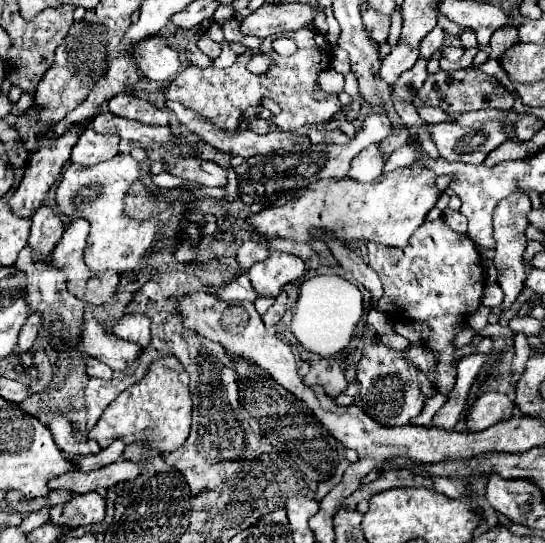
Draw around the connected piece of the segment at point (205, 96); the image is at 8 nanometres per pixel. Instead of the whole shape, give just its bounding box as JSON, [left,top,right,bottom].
[162,29,342,131]

